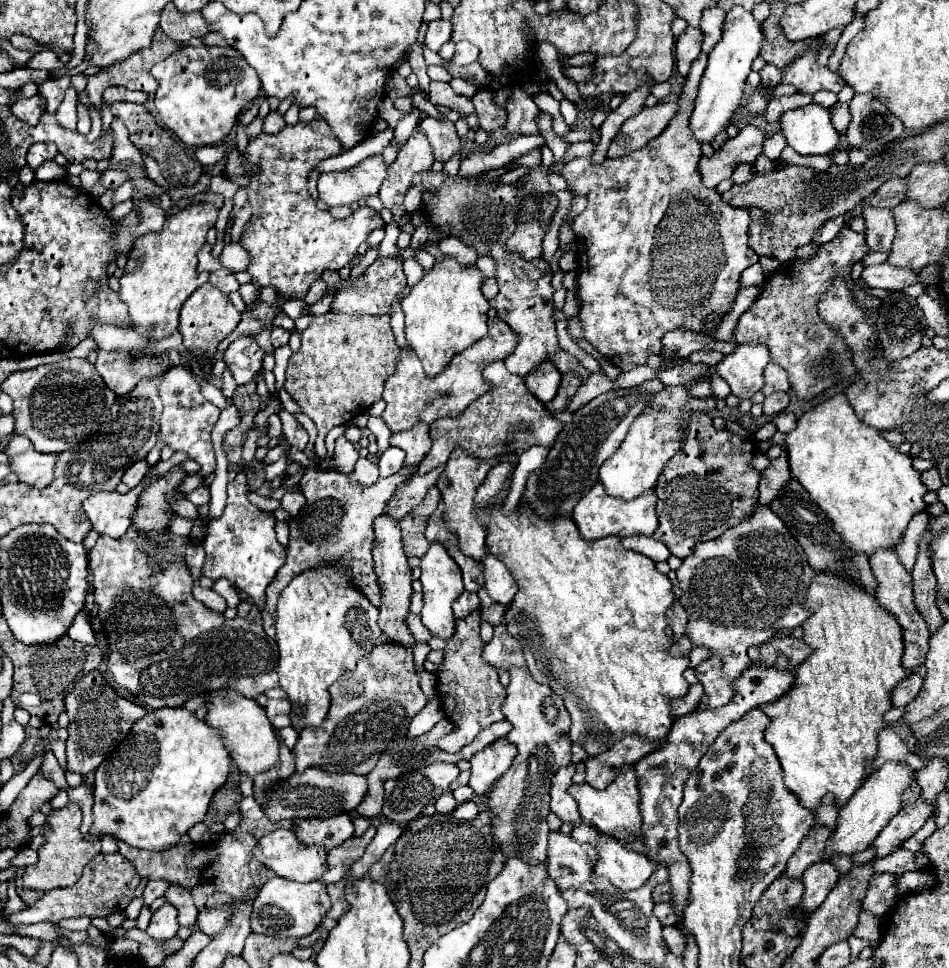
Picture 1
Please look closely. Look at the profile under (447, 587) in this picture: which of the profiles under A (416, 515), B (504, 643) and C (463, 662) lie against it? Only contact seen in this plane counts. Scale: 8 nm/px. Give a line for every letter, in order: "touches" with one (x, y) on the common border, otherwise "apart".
A: touches (426, 551)
B: apart
C: touches (454, 629)

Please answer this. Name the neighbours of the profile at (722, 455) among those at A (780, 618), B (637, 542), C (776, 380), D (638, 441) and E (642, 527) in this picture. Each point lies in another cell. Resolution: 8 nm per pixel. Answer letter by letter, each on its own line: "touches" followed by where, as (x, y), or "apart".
A: touches (722, 533)
B: touches (663, 543)
C: apart
D: touches (680, 442)
E: touches (656, 512)

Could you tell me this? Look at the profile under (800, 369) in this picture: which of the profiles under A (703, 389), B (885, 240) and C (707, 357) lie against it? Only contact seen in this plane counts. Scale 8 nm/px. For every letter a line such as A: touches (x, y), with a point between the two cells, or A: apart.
A: apart
B: touches (865, 242)
C: apart

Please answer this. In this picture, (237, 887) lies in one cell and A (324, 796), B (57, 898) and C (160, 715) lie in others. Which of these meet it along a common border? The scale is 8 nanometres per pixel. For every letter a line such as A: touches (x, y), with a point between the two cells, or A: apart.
A: touches (276, 820)
B: touches (131, 863)
C: touches (149, 849)

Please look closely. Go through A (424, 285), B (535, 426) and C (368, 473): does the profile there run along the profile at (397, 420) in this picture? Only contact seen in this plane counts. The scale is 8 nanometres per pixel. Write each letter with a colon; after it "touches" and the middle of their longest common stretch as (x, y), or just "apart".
A: touches (451, 358)
B: touches (474, 399)
C: apart

